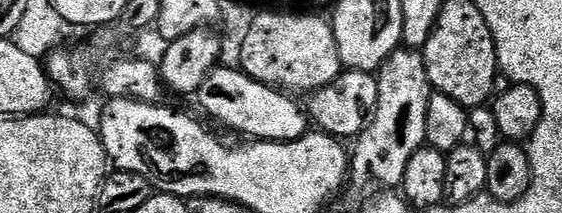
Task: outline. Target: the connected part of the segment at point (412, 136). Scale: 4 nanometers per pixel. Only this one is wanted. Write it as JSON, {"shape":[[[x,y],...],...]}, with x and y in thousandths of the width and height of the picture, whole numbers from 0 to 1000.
{"shape":[[[710,230],[689,268],[669,338],[673,451],[669,512],[655,592],[628,657],[626,742],[619,765],[619,840],[651,897],[667,859],[673,887],[708,887],[719,850],[719,793],[733,718],[758,667],[762,474],[769,413],[762,380],[758,291],[744,230]]]}

